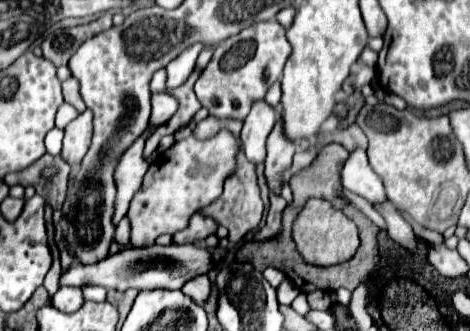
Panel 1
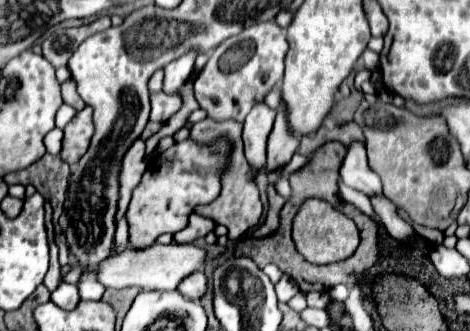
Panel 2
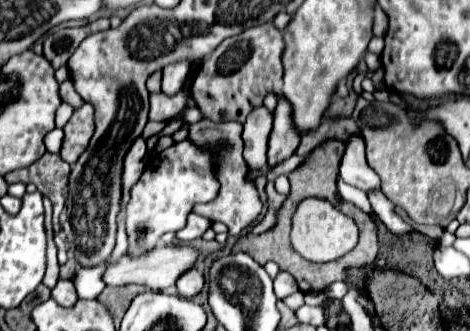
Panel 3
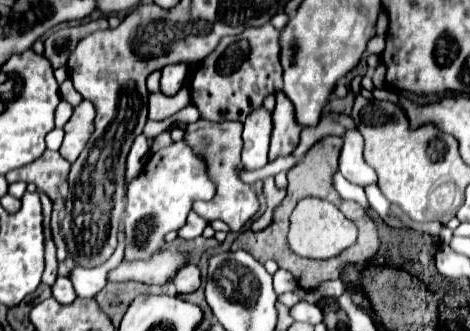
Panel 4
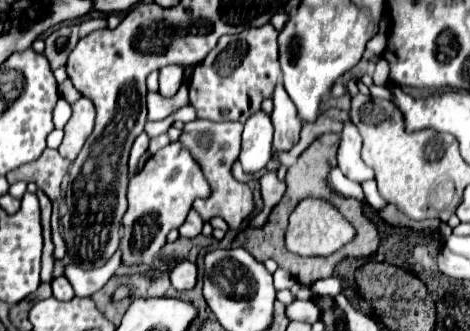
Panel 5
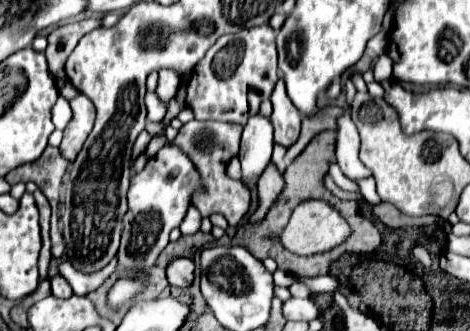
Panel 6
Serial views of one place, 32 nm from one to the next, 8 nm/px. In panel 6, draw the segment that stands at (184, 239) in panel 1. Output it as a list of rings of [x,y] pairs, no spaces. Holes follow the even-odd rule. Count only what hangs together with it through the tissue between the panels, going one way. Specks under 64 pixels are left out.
[[[190,204],[188,210],[186,210],[186,216],[184,216],[184,222],[180,224],[182,234],[194,234],[194,232],[198,232],[200,230],[200,220],[202,220],[200,212],[196,210],[194,204]]]

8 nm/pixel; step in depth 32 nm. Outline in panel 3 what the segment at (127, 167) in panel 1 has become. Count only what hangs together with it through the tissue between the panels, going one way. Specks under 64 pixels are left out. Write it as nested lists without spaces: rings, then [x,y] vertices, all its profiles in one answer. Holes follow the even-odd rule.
[[[142,136],[136,138],[128,156],[126,156],[126,160],[124,160],[124,204],[128,202],[128,188],[132,188],[132,184],[136,184],[136,180],[144,172],[146,152],[148,152],[146,140]]]

